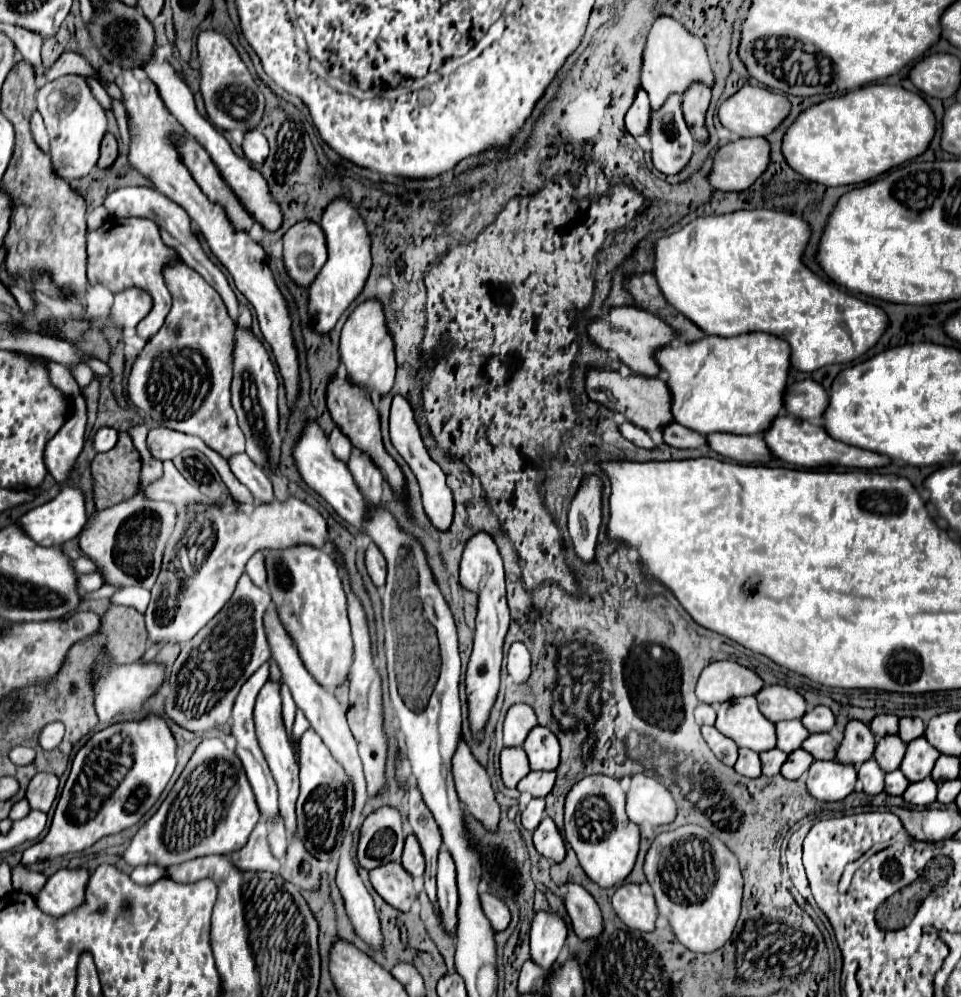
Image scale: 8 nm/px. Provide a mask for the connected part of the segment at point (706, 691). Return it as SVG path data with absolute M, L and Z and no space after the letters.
M712 662L700 674L696 696L706 704L722 704L730 698L758 694L762 678L738 662Z

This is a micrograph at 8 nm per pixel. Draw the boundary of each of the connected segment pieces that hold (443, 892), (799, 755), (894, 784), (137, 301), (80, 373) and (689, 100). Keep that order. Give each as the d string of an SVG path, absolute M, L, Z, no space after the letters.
M440 850L438 854L438 904L444 920L444 930L452 932L458 922L458 890L454 860L448 850Z
M802 748L800 750L794 750L788 756L786 764L782 766L782 776L788 778L788 780L798 780L810 768L812 762L814 762L814 758L806 750L802 750Z
M900 770L886 774L886 794L890 794L890 796L902 796L904 790L908 788L908 784L910 782L904 778L904 774Z
M126 288L114 294L112 320L118 328L134 328L150 312L152 298L144 290Z
M78 366L78 368L74 368L72 370L72 376L74 376L74 380L78 382L78 386L80 388L86 388L90 382L92 382L92 378L96 376L92 370L90 370L90 366Z
M700 84L690 86L682 100L682 112L684 112L684 120L690 126L696 142L700 144L706 144L710 138L706 124L704 124L708 106L710 106L710 88L700 86Z

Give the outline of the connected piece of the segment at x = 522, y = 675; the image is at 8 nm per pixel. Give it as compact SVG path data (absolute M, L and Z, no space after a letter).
M516 642L510 646L508 654L508 674L514 678L516 684L522 684L530 678L530 652L524 644Z

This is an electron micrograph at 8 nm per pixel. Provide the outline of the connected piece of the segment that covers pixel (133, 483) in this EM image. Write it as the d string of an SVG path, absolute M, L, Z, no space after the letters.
M128 432L120 434L120 440L112 450L94 458L92 476L96 480L96 508L100 510L132 498L138 492L140 454Z

